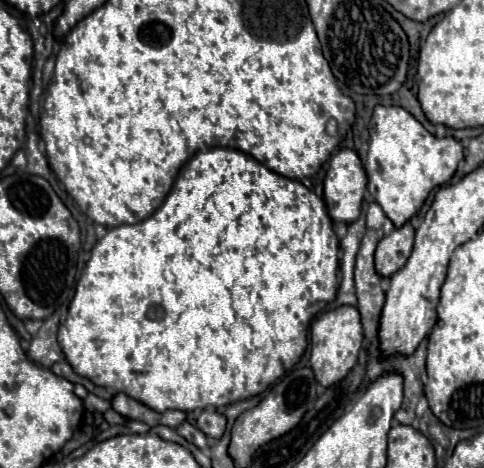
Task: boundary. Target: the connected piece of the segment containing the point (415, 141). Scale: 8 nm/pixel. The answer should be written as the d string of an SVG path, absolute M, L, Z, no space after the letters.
M376 106L372 114L372 126L368 122L370 133L368 160L366 160L366 174L368 174L368 192L374 196L374 200L382 206L384 214L394 222L396 228L400 228L404 222L408 222L424 204L430 190L434 190L438 184L448 182L458 162L462 160L462 144L456 138L436 138L432 136L408 110L400 106Z

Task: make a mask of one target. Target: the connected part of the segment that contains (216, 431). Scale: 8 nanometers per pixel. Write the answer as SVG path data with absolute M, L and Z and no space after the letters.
M204 410L198 420L196 420L198 428L210 436L210 438L222 438L224 430L226 430L226 416L220 414L218 410Z

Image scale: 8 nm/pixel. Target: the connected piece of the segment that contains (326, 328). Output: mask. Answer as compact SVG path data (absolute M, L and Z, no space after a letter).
M344 304L336 310L324 312L314 320L310 328L310 338L312 338L312 356L310 356L312 370L316 374L316 380L320 380L324 388L328 388L336 384L336 380L342 380L358 360L358 352L364 338L358 308Z

